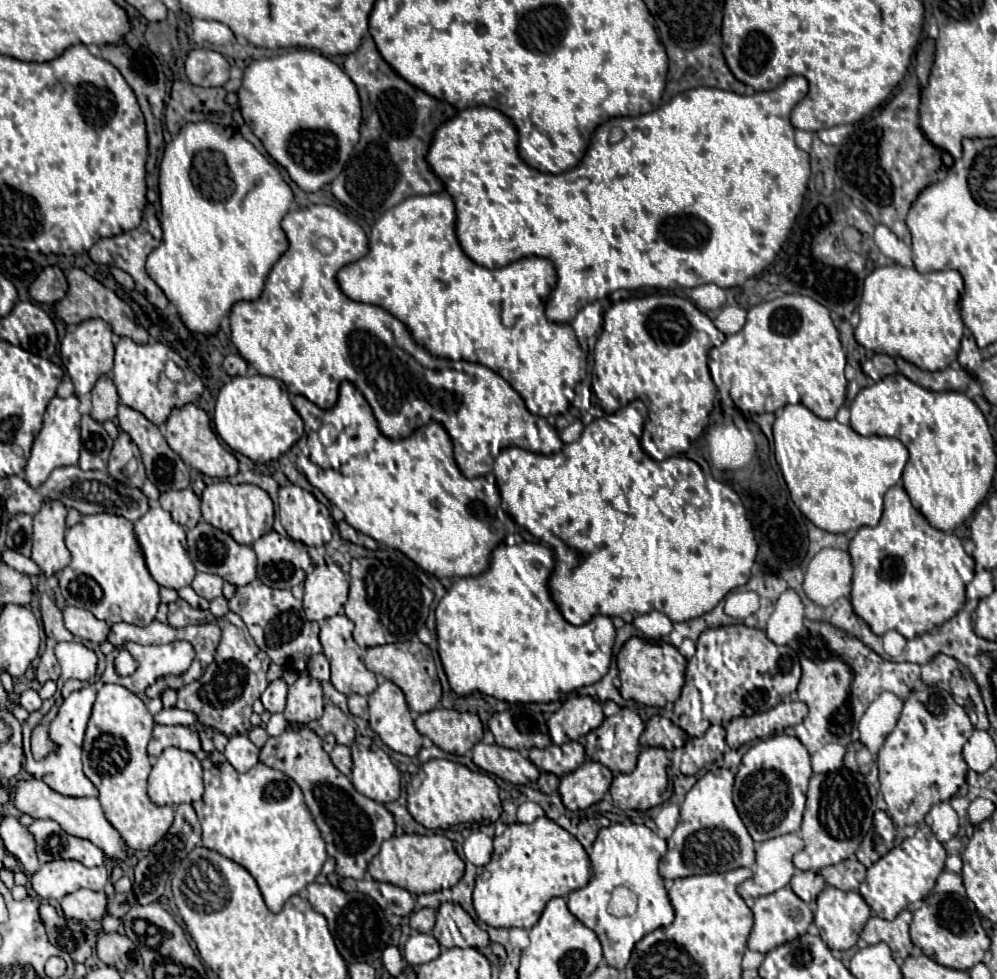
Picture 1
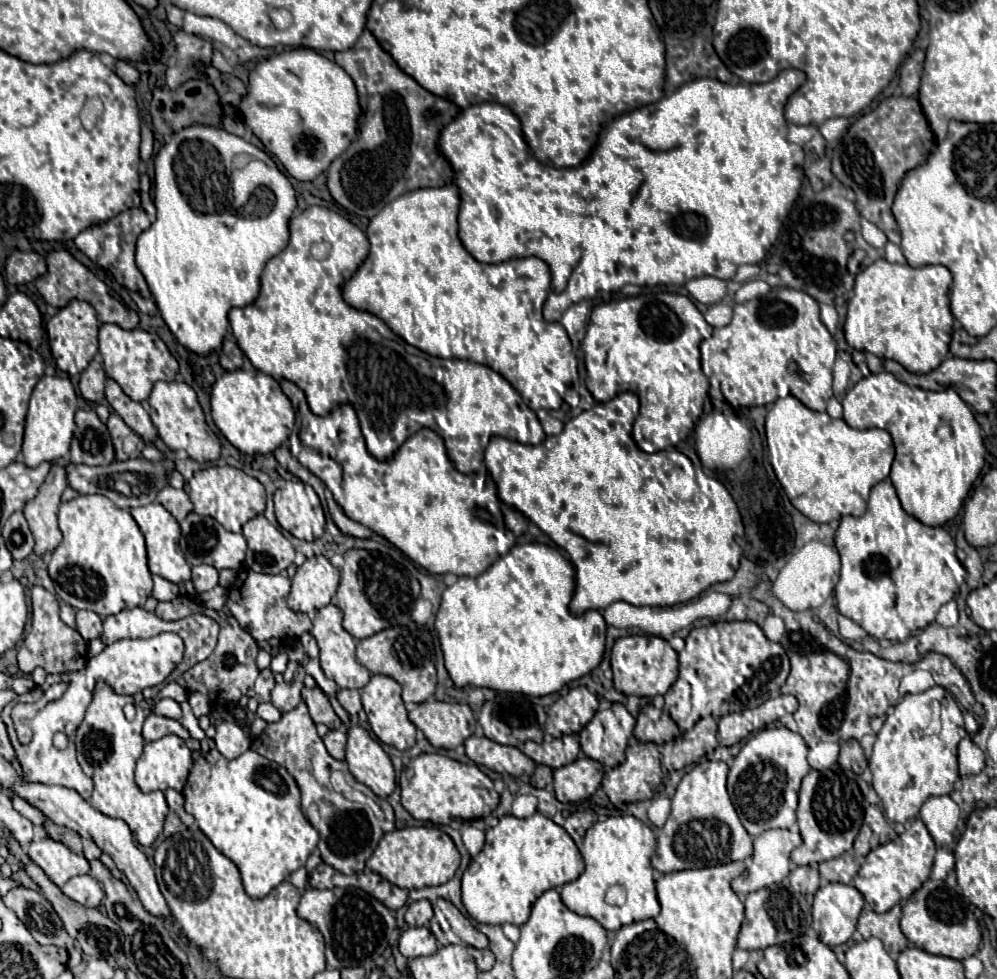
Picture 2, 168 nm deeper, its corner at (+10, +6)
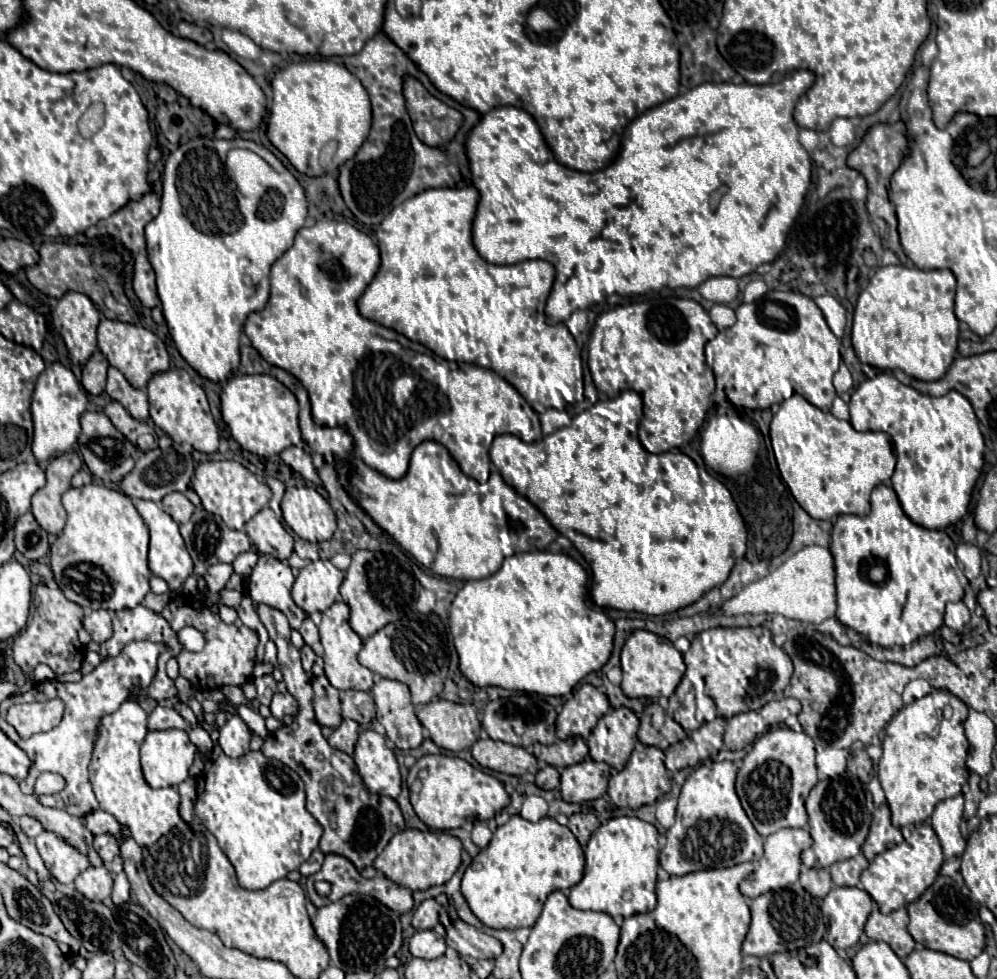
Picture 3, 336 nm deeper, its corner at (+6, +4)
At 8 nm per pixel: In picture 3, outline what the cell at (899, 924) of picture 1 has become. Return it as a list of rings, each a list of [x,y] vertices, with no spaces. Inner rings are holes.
[[[874,908],[866,922],[866,936],[870,940],[882,940],[890,944],[898,958],[906,958],[916,946],[914,938],[906,930],[906,924],[908,924],[906,908],[898,908],[890,914],[882,914],[878,908]]]

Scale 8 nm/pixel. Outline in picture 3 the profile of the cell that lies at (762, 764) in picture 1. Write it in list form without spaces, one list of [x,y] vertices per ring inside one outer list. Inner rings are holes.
[[[790,728],[770,730],[760,736],[752,750],[746,754],[742,768],[738,770],[736,794],[748,812],[754,828],[760,836],[770,836],[780,828],[804,828],[808,826],[808,814],[804,802],[810,790],[816,786],[816,762],[814,762],[814,742],[804,732],[794,732]]]

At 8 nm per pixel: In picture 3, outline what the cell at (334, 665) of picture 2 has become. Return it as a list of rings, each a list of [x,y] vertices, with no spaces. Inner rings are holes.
[[[342,600],[334,602],[322,614],[322,622],[320,622],[318,628],[320,642],[324,646],[324,672],[326,672],[326,678],[330,680],[330,684],[334,688],[338,688],[338,690],[364,690],[364,692],[368,692],[372,688],[372,684],[374,684],[374,672],[364,668],[358,662],[358,652],[362,648],[362,640],[350,628],[348,618],[350,618],[350,608]]]

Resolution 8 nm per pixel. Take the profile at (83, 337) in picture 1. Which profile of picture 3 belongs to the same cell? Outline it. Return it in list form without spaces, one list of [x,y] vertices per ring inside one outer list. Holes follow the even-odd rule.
[[[66,292],[52,310],[52,324],[60,332],[74,364],[84,364],[98,348],[96,328],[100,312],[86,294]]]

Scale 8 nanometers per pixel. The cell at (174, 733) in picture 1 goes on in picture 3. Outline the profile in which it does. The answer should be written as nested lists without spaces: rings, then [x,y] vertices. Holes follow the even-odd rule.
[[[156,706],[152,710],[152,714],[148,716],[148,728],[150,730],[168,730],[168,728],[186,730],[188,728],[188,722],[174,708]]]

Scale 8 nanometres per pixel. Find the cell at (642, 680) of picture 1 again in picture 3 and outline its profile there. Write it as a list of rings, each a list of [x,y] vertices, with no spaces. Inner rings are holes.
[[[636,630],[624,644],[622,648],[622,690],[628,698],[660,698],[660,696],[670,696],[678,682],[684,676],[684,660],[682,654],[672,646],[668,638],[662,638],[658,634],[646,632],[646,630]]]

